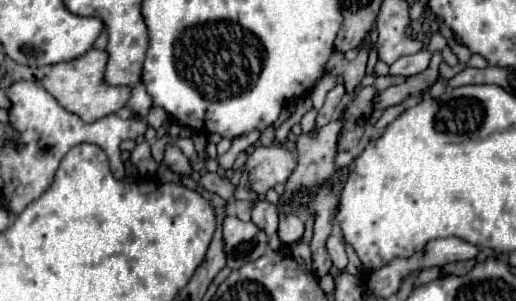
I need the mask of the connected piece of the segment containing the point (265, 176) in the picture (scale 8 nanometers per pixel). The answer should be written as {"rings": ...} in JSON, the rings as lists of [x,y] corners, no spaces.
{"rings":[[[283,145],[257,147],[245,161],[245,173],[249,187],[255,195],[265,195],[267,189],[277,183],[285,183],[297,165],[295,153],[287,151]]]}

